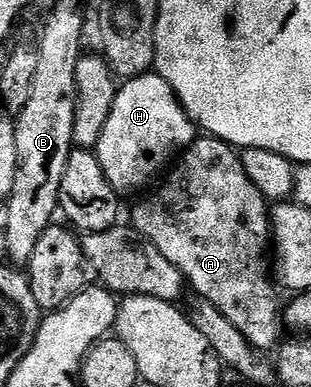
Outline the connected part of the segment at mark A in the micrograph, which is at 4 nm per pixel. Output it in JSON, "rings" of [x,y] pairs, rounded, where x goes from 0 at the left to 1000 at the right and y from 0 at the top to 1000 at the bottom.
{"rings":[[[627,354],[518,470],[521,483],[486,488],[434,537],[431,592],[502,630],[514,661],[566,682],[598,716],[608,747],[669,775],[820,904],[878,907],[900,884],[897,752],[875,726],[859,669],[842,669],[852,656],[859,664],[875,625],[875,553],[836,486],[797,465],[768,390],[704,357]]]}

